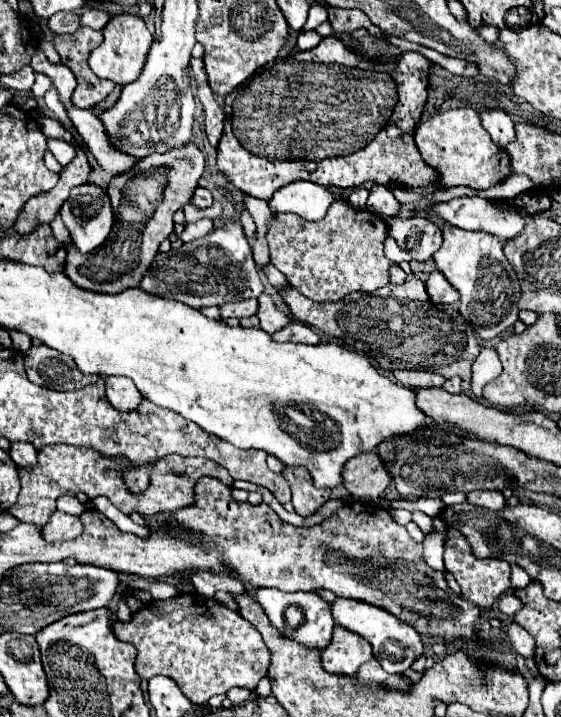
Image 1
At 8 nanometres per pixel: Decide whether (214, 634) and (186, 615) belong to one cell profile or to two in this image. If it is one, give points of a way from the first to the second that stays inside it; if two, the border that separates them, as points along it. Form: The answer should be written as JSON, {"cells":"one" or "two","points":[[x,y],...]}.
{"cells":"one","points":[[200,622]]}

